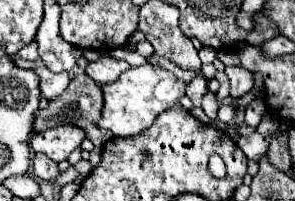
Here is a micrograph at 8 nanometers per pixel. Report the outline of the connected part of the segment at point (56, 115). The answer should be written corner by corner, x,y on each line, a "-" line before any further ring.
76,75
62,95
50,99
46,109
38,109
34,113
34,125
32,127
34,127
34,131
46,131
48,127
56,127
56,125
62,125
62,123
72,123
76,127
82,127
82,131
94,143
94,147
102,147
106,143
106,139
110,139
110,133
106,133
104,129
98,129
96,121
98,121
100,113
102,113
100,87
92,79
88,79
86,75

